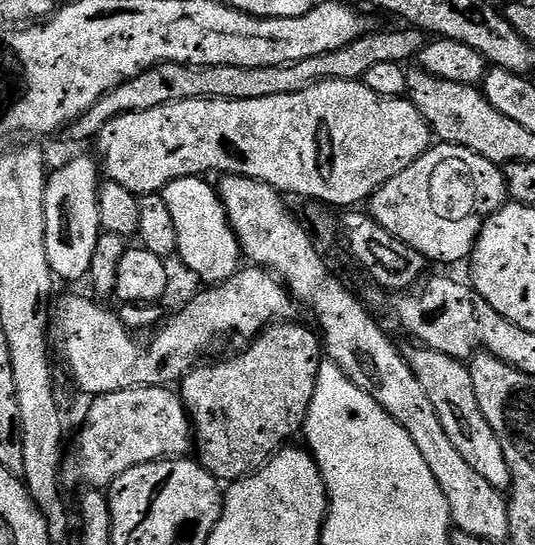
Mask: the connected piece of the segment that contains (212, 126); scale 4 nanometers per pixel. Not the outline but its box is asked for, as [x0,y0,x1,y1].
[96,81,432,207]

